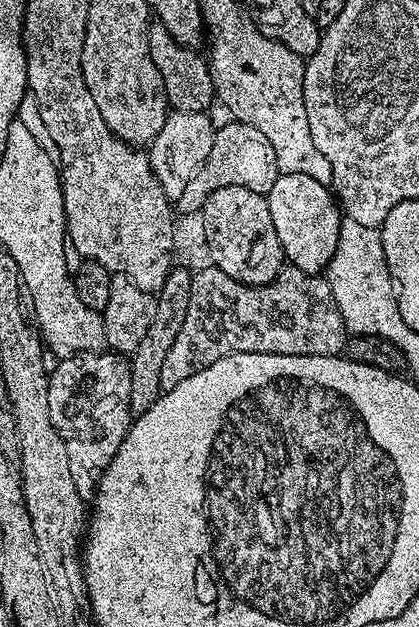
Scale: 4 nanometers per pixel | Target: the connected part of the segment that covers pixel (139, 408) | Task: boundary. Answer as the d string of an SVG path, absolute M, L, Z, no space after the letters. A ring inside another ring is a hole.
M171 274L166 279L166 285L162 287L160 299L156 304L156 315L144 342L140 342L138 349L132 353L132 398L130 407L135 413L143 414L157 402L163 390L160 386L160 370L164 367L164 358L168 358L168 350L172 350L172 342L176 342L176 336L186 324L186 315L190 302L191 277Z

